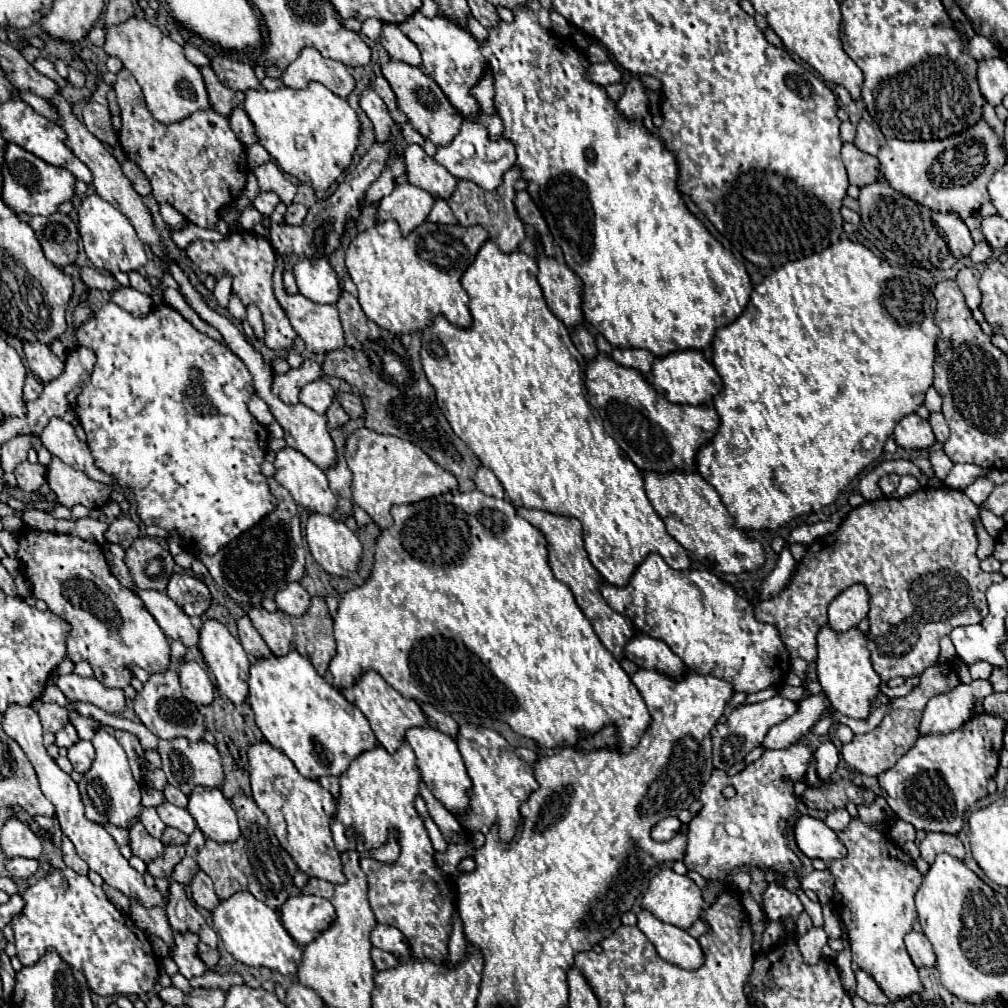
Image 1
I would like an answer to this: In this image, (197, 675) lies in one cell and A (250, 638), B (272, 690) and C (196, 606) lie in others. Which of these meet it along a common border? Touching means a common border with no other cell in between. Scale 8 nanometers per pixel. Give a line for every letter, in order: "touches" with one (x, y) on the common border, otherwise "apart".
A: apart
B: apart
C: apart

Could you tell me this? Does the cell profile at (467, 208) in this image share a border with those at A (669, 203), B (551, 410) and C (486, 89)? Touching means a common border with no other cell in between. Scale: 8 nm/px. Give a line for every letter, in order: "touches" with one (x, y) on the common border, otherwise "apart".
A: touches (518, 169)
B: touches (500, 248)
C: apart

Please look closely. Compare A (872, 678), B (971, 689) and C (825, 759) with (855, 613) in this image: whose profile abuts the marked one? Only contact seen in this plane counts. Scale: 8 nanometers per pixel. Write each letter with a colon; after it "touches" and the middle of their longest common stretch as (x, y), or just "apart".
A: touches (837, 629)
B: apart
C: apart

